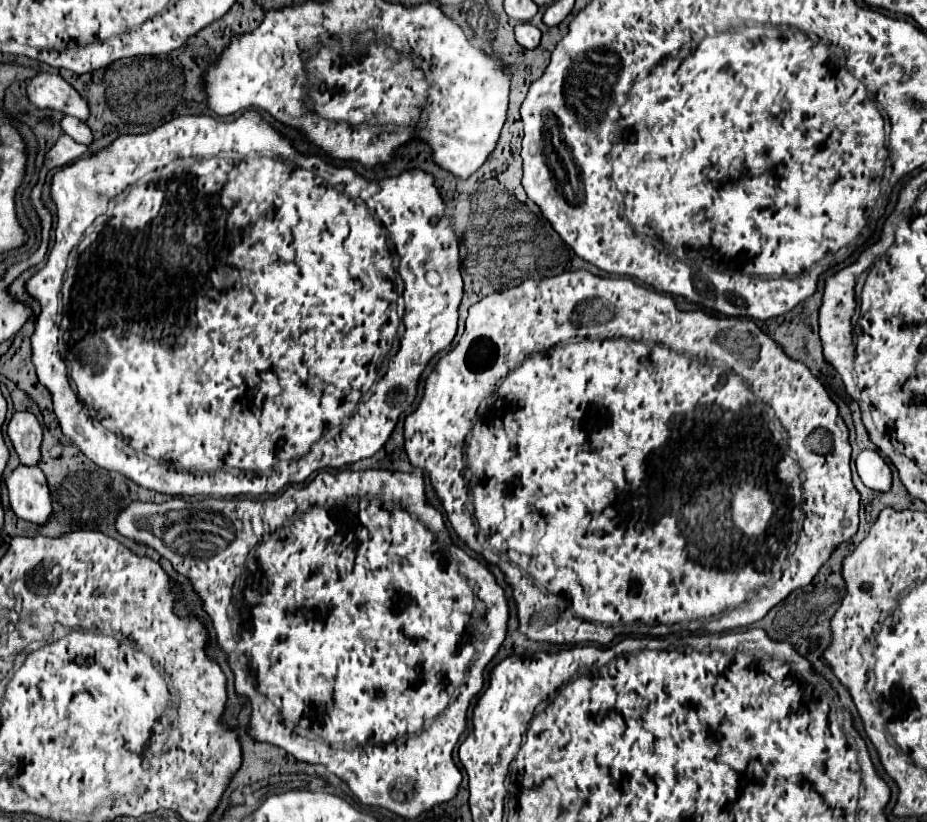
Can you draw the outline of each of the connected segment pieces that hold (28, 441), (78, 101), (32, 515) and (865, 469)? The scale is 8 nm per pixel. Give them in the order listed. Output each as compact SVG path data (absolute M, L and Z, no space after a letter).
M15 411L9 425L7 435L21 459L23 465L39 463L39 445L41 445L41 425L31 411Z
M37 73L27 83L27 97L39 109L55 109L81 121L89 115L87 101L61 75Z
M15 467L7 477L9 503L17 517L31 523L45 523L51 515L51 495L45 475L39 467Z
M863 451L857 457L857 471L865 487L873 491L891 489L891 469L877 451Z

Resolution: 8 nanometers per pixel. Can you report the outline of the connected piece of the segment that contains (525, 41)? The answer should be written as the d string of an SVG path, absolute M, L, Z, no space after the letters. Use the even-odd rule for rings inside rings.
M517 23L515 25L515 41L525 49L537 49L541 41L541 31L531 23Z

